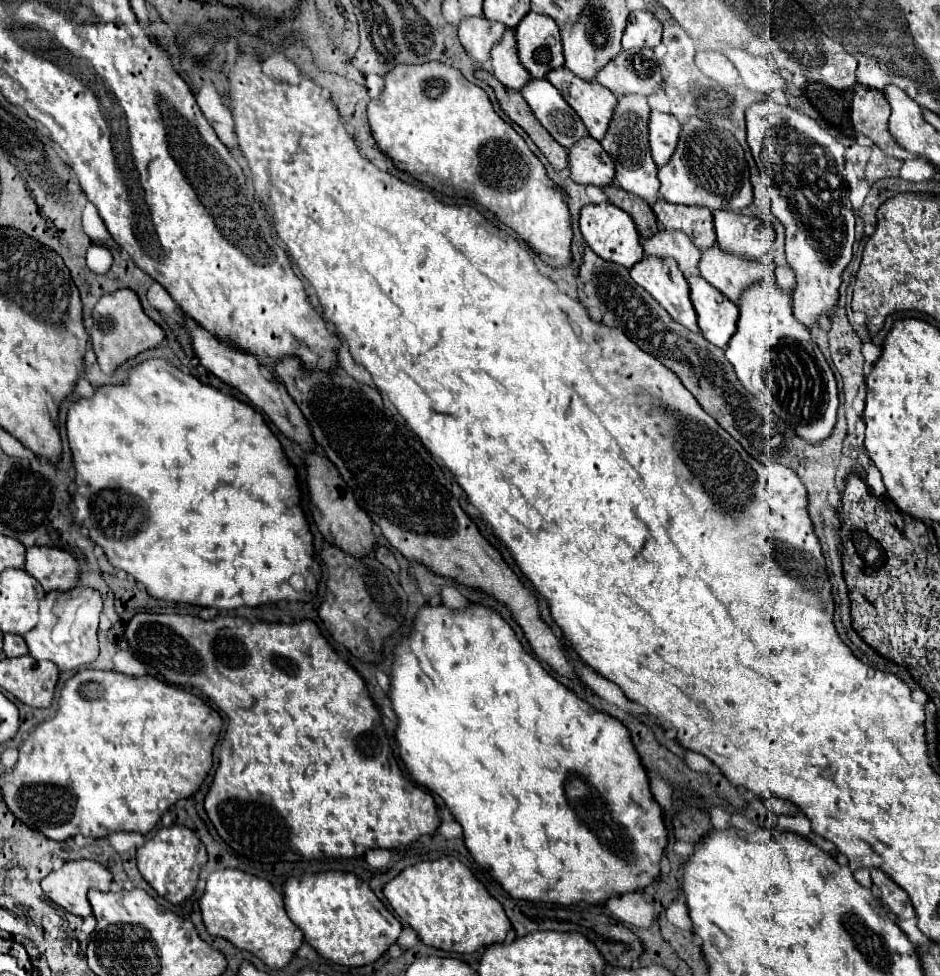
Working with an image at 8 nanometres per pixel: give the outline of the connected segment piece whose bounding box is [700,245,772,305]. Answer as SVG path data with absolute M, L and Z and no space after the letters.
M714 245L714 249L702 251L700 275L722 295L726 295L734 305L740 305L742 293L748 287L762 283L766 277L772 277L772 269L756 261L726 257L726 253L722 253L718 245Z

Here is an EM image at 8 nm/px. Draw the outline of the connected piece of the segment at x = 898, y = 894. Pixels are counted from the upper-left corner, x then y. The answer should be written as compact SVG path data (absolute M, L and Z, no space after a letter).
M872 869L872 883L880 889L882 901L890 907L890 911L898 917L898 919L914 919L914 907L906 895L906 891L902 891L894 881L890 881L890 877L886 877L882 871Z

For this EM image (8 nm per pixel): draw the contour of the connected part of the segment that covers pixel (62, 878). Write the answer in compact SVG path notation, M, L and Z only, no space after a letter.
M88 859L80 861L68 861L60 869L52 871L42 879L42 889L44 893L60 907L64 907L68 913L78 915L78 917L88 917L92 915L92 907L86 899L88 889L98 889L98 891L108 891L112 881L112 873Z

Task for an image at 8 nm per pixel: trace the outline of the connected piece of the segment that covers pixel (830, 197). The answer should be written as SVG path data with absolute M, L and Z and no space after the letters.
M774 101L754 103L746 109L748 145L752 157L760 169L762 183L770 189L772 213L786 229L786 261L796 275L796 287L792 293L794 317L812 331L820 325L822 317L832 317L838 309L838 289L842 285L842 271L852 261L854 245L854 209L848 199L848 181L844 171L844 145L822 129L808 115L782 107Z

